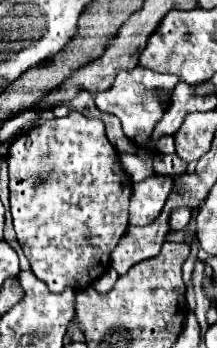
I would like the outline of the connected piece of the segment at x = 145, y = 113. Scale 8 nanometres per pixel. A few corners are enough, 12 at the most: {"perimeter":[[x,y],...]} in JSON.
{"perimeter":[[136,67],[120,71],[112,89],[94,95],[102,113],[120,119],[138,147],[174,153],[174,137],[154,127],[180,79]]}

